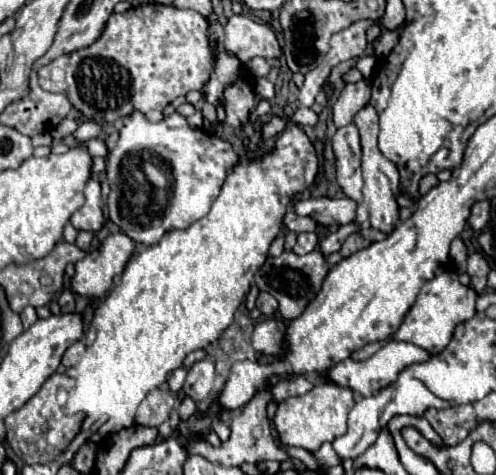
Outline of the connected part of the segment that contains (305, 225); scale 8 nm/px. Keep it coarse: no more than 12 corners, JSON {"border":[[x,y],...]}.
{"border":[[287,211],[283,225],[293,233],[315,231],[317,223],[311,217],[299,217]]}

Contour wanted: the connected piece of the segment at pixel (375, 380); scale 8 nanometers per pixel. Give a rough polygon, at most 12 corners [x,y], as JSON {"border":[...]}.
{"border":[[389,341],[367,361],[345,359],[323,375],[371,397],[413,363],[431,357]]}

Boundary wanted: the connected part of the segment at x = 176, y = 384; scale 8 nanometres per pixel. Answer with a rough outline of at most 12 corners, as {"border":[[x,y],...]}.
{"border":[[175,369],[169,377],[169,391],[177,393],[183,387],[187,371]]}

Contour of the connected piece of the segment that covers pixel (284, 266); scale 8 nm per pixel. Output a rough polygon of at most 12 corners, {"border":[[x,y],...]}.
{"border":[[321,251],[269,257],[261,291],[293,321],[315,299],[327,271]]}

